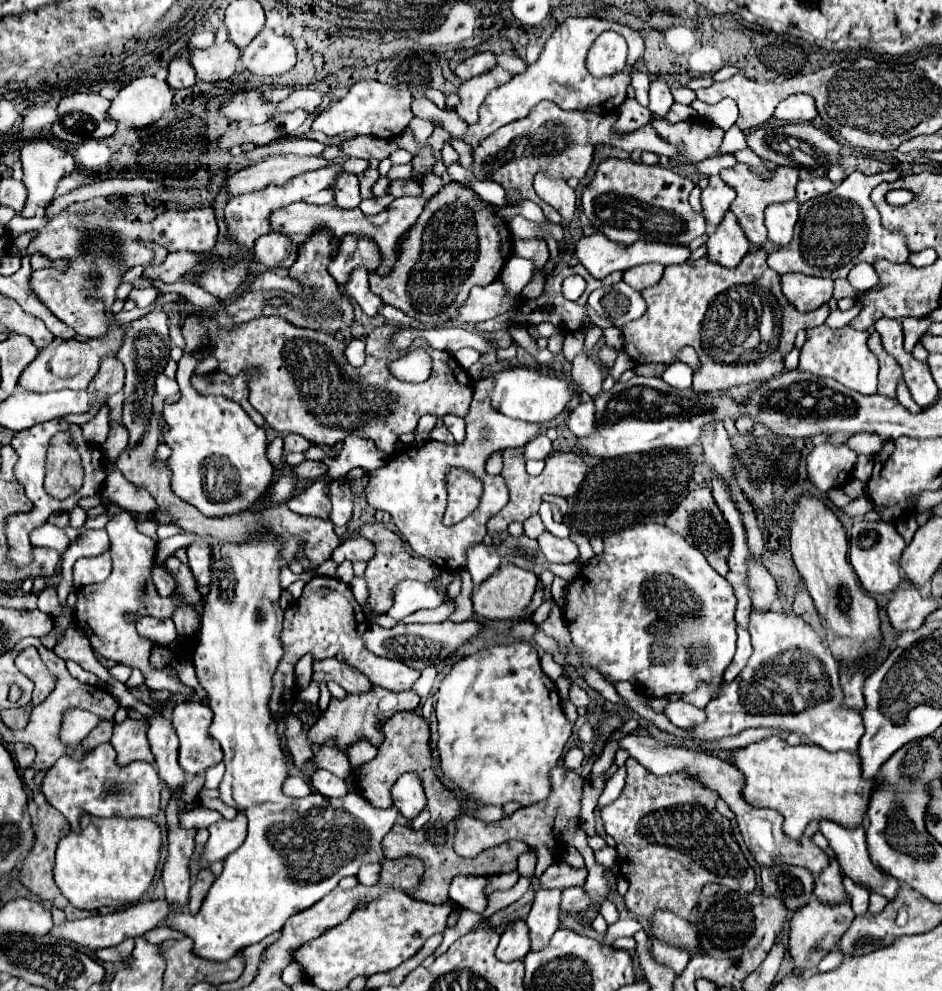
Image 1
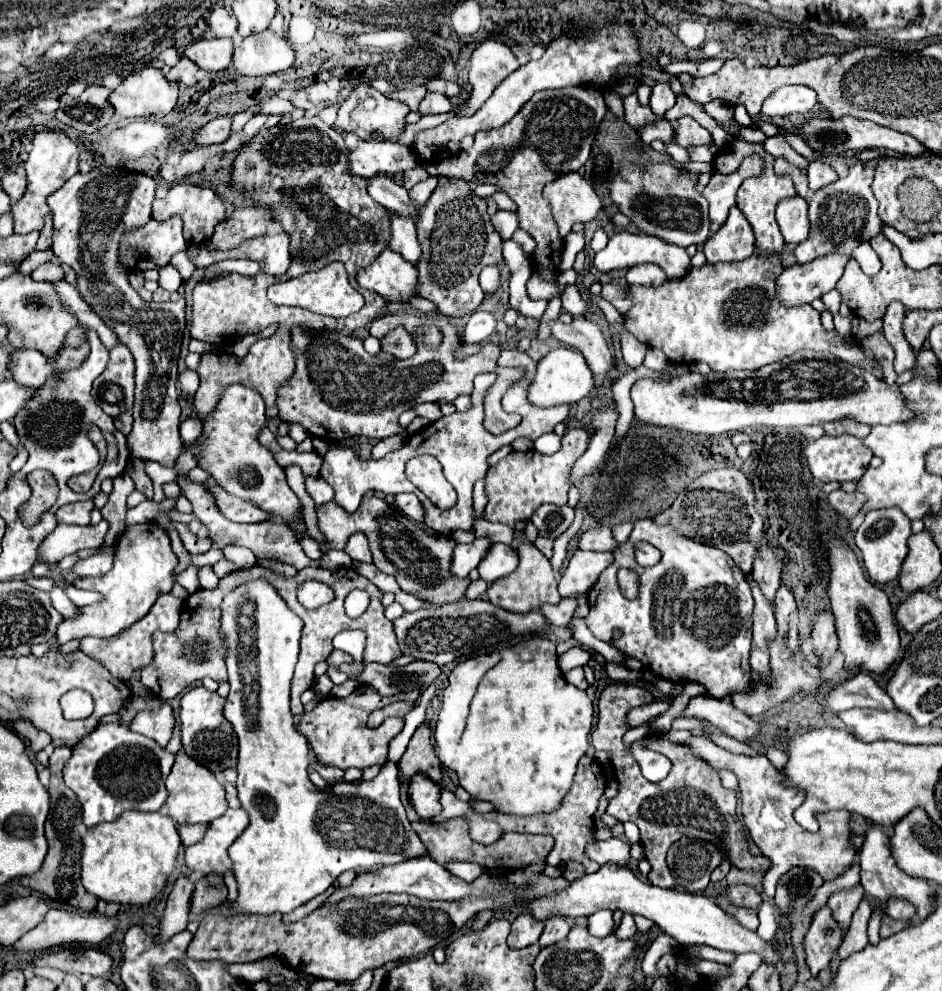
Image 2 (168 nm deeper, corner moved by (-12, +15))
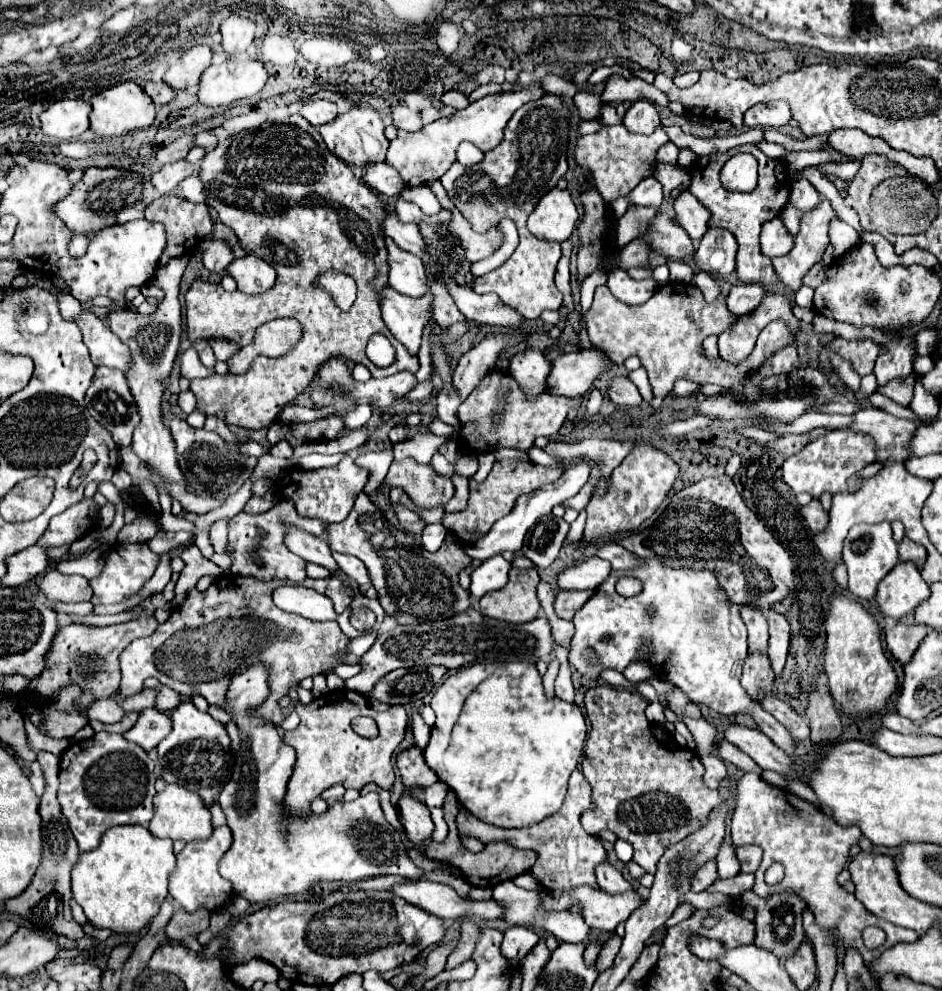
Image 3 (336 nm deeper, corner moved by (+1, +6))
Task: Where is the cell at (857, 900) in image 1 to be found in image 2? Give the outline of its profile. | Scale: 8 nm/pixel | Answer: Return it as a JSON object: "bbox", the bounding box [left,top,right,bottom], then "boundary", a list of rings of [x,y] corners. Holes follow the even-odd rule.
{"bbox":[836,898,872,958],"boundary":[[[864,898],[858,906],[858,910],[854,912],[854,918],[852,918],[852,924],[846,932],[846,938],[844,942],[840,944],[840,948],[836,950],[836,954],[840,958],[848,958],[850,954],[862,950],[866,944],[868,944],[868,936],[866,936],[866,926],[868,926],[868,920],[870,920],[870,914],[872,914],[872,906],[870,906],[870,900]]]}

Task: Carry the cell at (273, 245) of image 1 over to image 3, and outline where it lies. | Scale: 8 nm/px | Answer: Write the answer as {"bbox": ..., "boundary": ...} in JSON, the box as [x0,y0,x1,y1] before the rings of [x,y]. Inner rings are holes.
{"bbox":[227,255,277,295],"boundary":[[[253,255],[235,259],[229,265],[227,273],[237,281],[237,289],[249,295],[259,295],[259,293],[269,291],[277,279],[275,269],[263,259],[257,259]]]}

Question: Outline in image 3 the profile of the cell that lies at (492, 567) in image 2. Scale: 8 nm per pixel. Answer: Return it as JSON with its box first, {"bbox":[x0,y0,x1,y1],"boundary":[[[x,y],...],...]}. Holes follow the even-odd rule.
{"bbox":[471,555,509,597],"boundary":[[[493,555],[485,559],[473,573],[471,573],[471,595],[473,597],[483,597],[491,591],[499,591],[507,583],[507,571],[509,563],[501,555]]]}

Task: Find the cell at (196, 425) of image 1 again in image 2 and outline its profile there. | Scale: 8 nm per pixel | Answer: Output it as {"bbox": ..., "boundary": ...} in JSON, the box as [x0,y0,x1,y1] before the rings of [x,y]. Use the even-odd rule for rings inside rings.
{"bbox":[184,384,302,522],"boundary":[[[242,384],[228,386],[218,404],[202,422],[202,442],[186,444],[184,450],[192,450],[196,462],[206,470],[228,494],[238,496],[254,506],[272,512],[276,520],[294,522],[302,510],[298,496],[286,484],[284,468],[274,460],[274,454],[258,442],[258,434],[266,426],[266,406],[258,392]]]}

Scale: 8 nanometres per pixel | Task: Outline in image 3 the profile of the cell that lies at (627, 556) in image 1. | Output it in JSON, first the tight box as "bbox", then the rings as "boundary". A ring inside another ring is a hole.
{"bbox":[569,559,797,757],"boundary":[[[657,559],[643,561],[641,569],[611,571],[609,579],[601,587],[597,587],[593,597],[575,613],[573,625],[575,625],[575,635],[571,641],[569,663],[583,677],[599,679],[601,671],[605,671],[605,669],[623,671],[637,657],[641,645],[649,643],[649,645],[653,645],[653,653],[649,655],[649,663],[653,665],[655,673],[661,675],[663,679],[673,681],[689,697],[691,703],[705,705],[705,707],[709,707],[721,715],[735,715],[735,713],[751,715],[755,719],[755,723],[759,725],[759,729],[769,739],[773,739],[779,749],[783,749],[789,757],[795,757],[797,743],[793,741],[789,731],[771,713],[767,713],[763,707],[755,705],[747,697],[745,689],[739,683],[741,669],[743,669],[743,663],[747,657],[747,629],[739,617],[739,607],[733,605],[725,597],[725,593],[717,585],[717,579],[713,577],[713,573],[705,573],[705,571],[693,573],[693,569],[665,569]],[[619,577],[637,577],[643,583],[643,591],[639,595],[629,598],[624,598],[619,593],[615,593],[613,581],[617,581]],[[585,647],[595,647],[595,651],[599,655],[597,665],[587,665],[581,659],[581,653]]]}

